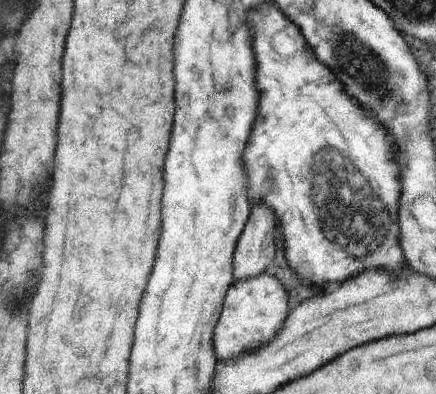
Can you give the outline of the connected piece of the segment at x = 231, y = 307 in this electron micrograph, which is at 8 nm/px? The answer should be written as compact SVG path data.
M269 271L254 278L236 279L234 286L227 292L223 313L214 331L215 353L220 361L253 353L271 343L286 323L288 312L290 308L286 290L276 278L272 278Z

